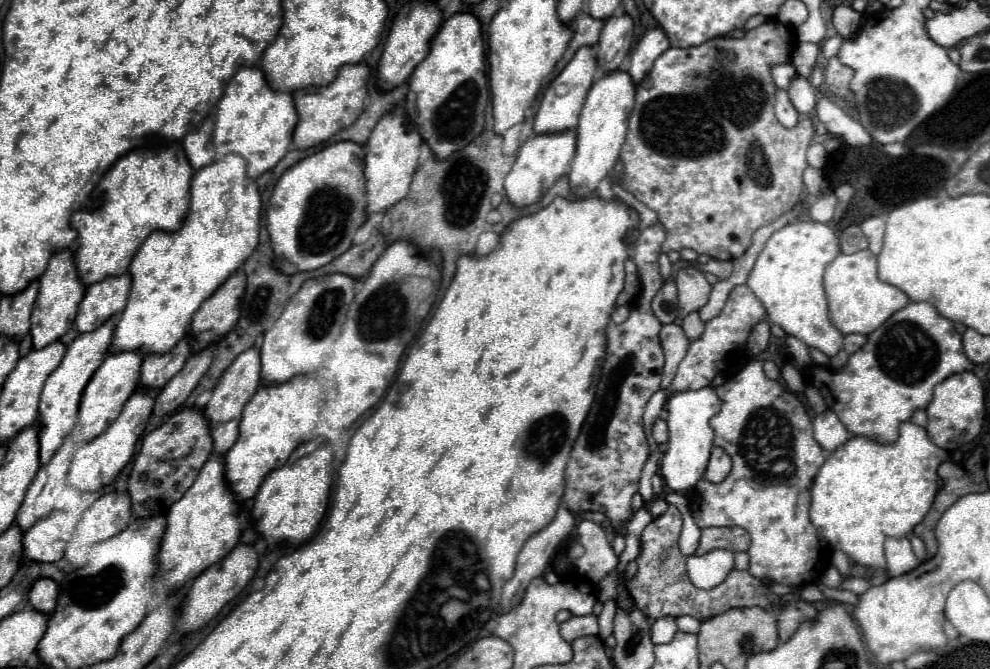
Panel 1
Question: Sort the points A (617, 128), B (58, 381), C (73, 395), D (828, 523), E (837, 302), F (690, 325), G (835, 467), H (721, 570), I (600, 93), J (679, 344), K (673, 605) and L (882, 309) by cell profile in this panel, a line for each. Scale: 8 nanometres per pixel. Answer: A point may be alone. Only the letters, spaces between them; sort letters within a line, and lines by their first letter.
A I
B C
D G
E L
F
H
J
K

